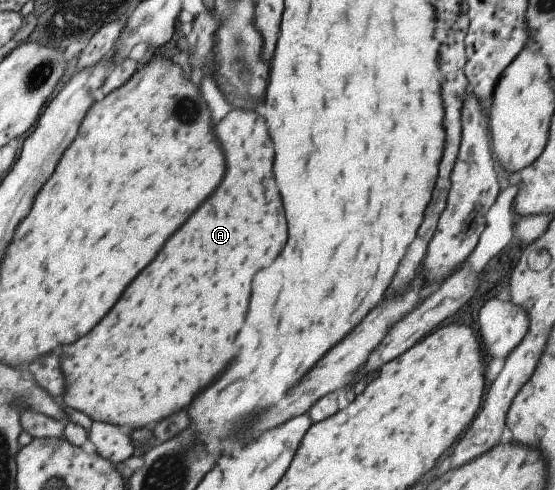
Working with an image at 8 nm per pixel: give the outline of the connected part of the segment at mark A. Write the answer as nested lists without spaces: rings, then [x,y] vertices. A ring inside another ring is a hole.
[[[234,108],[214,127],[214,135],[220,141],[222,151],[224,151],[224,159],[226,159],[226,173],[224,173],[224,179],[220,181],[220,185],[216,187],[216,191],[186,219],[186,223],[180,229],[176,229],[166,239],[166,243],[162,245],[158,255],[132,279],[132,283],[128,285],[128,293],[120,295],[116,305],[104,315],[104,319],[100,319],[100,323],[92,329],[92,333],[86,333],[78,341],[60,347],[60,371],[62,371],[64,383],[66,383],[65,390],[61,395],[62,401],[65,407],[81,411],[93,422],[112,423],[115,426],[124,425],[124,427],[136,429],[136,427],[146,427],[148,423],[156,423],[156,421],[160,421],[160,419],[164,419],[164,417],[168,417],[180,409],[186,409],[190,405],[190,401],[194,399],[194,395],[198,391],[202,391],[214,377],[218,377],[218,373],[222,373],[226,369],[226,365],[232,361],[232,357],[236,355],[236,345],[232,345],[232,343],[234,343],[236,331],[240,329],[240,325],[244,321],[244,313],[248,307],[246,299],[250,293],[250,277],[256,269],[270,265],[286,241],[286,223],[284,223],[284,215],[282,215],[280,195],[278,195],[278,189],[276,189],[274,179],[272,179],[274,151],[272,151],[272,141],[268,137],[264,119],[252,111]]]

